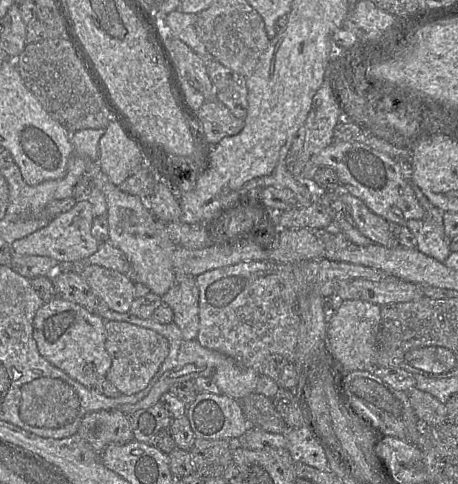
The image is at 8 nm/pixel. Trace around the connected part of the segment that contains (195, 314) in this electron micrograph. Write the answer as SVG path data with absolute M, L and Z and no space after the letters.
M176 275L169 291L162 296L162 301L174 312L174 323L180 328L184 341L195 340L199 332L199 288L196 278L191 275Z

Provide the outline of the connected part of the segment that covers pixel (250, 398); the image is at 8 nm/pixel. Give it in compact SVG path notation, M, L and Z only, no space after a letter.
M252 393L239 400L242 412L250 426L266 432L286 434L290 429L275 409L272 399L258 393Z

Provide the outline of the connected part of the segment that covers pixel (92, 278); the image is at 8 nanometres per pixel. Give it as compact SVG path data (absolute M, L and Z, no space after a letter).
M82 264L80 275L110 309L119 313L129 312L135 299L135 281L131 276L102 266Z

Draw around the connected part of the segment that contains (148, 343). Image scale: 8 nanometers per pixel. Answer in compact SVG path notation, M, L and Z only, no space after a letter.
M105 321L105 348L111 357L106 379L120 394L133 395L145 389L169 354L169 343L159 333L128 322Z

